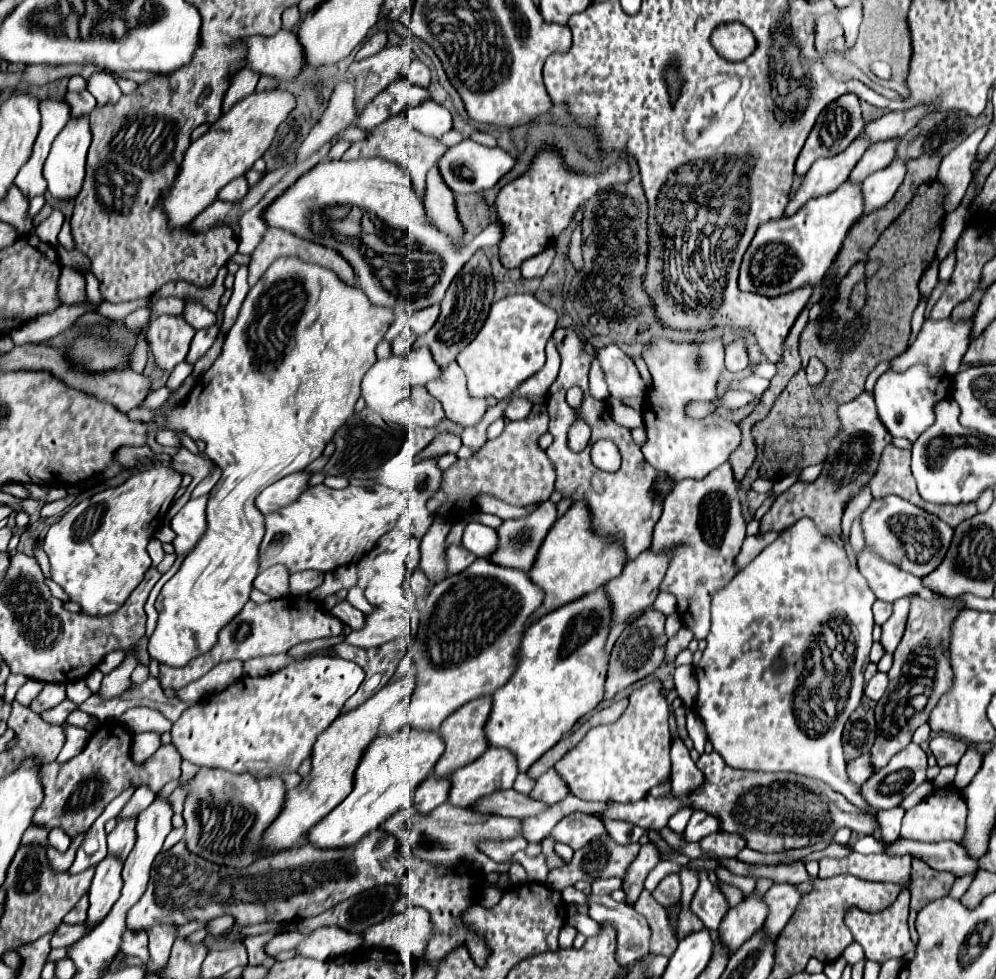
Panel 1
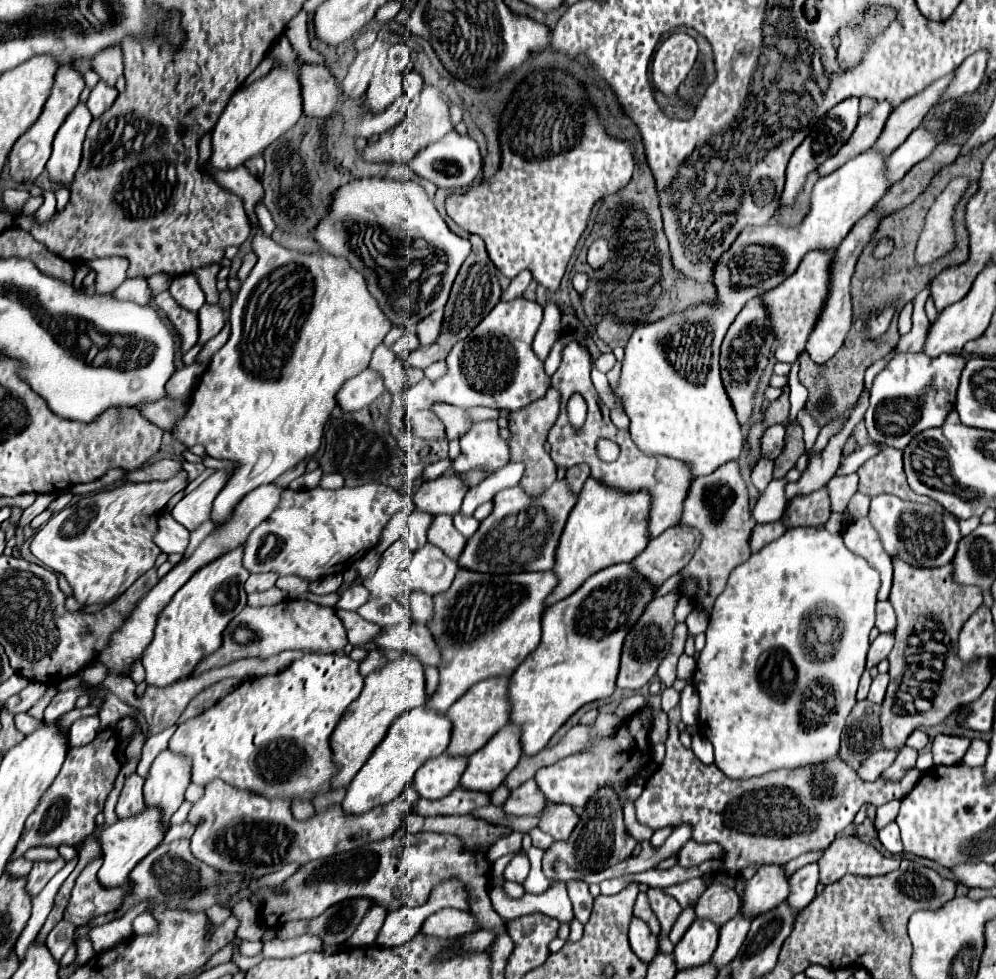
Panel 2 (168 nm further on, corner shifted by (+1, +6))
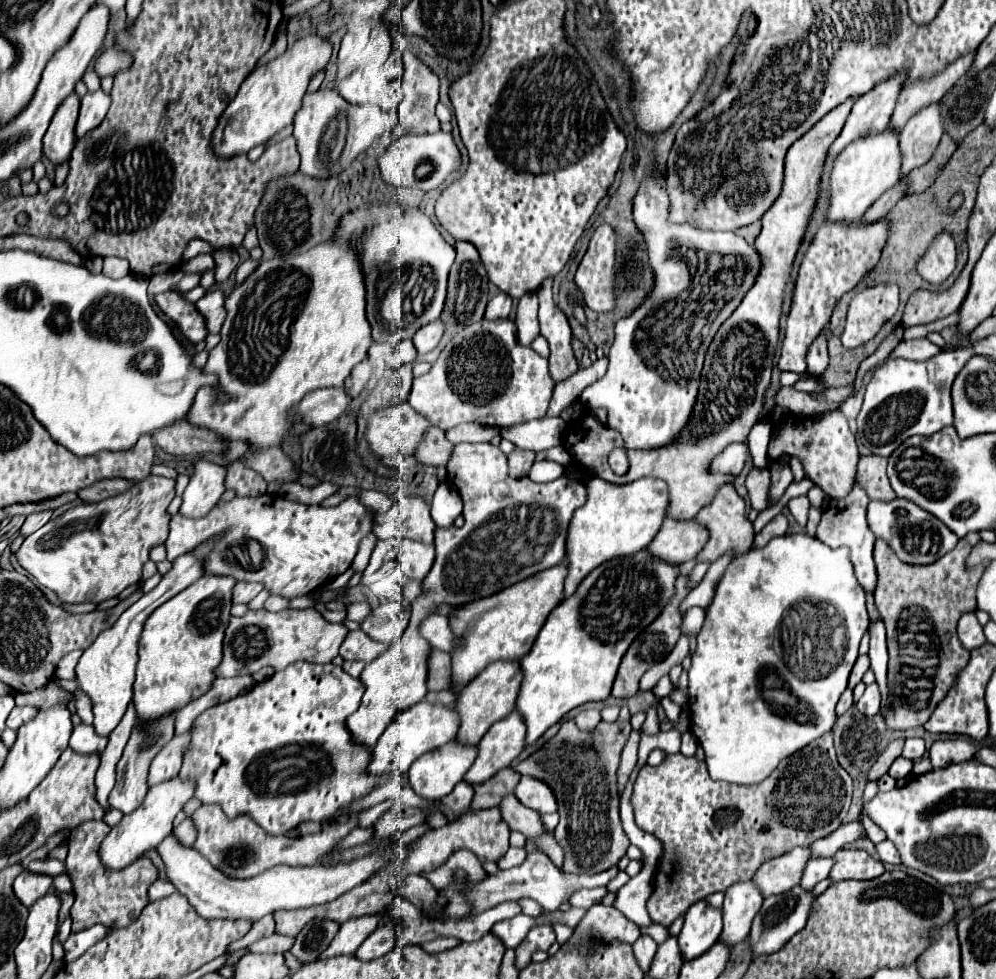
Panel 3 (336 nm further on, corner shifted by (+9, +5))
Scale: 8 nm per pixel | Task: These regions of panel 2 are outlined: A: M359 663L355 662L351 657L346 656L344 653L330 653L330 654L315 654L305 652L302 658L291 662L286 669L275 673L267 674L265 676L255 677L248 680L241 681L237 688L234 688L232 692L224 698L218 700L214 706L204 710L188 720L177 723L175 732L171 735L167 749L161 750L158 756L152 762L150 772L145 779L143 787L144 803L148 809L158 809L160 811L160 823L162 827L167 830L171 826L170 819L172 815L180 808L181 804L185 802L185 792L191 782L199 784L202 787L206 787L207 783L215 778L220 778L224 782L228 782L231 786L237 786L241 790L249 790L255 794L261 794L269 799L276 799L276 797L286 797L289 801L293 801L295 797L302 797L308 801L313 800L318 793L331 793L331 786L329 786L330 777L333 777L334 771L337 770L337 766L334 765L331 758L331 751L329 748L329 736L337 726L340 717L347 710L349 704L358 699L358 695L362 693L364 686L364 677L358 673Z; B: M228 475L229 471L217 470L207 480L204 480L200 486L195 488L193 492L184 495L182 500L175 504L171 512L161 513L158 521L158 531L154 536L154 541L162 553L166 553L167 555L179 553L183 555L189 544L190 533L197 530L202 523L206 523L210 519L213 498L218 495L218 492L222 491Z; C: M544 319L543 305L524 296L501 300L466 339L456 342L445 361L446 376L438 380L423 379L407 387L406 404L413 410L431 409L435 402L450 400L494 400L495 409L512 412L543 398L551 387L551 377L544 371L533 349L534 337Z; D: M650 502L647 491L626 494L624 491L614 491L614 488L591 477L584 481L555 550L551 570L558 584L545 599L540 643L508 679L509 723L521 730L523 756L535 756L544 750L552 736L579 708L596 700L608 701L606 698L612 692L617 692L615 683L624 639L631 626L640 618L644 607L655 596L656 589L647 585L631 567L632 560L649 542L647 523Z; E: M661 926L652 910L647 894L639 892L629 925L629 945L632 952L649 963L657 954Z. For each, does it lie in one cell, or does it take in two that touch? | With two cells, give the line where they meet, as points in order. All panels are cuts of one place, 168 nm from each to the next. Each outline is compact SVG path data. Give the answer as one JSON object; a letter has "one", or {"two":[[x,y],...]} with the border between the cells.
{"A":{"two":[[167,749],[190,760],[191,781]]},"B":{"two":[[170,512],[179,523],[190,532]]},"C":"one","D":{"two":[[630,563],[620,562],[603,567],[569,595],[545,607]]},"E":{"two":[[633,917],[639,917],[657,937]]}}

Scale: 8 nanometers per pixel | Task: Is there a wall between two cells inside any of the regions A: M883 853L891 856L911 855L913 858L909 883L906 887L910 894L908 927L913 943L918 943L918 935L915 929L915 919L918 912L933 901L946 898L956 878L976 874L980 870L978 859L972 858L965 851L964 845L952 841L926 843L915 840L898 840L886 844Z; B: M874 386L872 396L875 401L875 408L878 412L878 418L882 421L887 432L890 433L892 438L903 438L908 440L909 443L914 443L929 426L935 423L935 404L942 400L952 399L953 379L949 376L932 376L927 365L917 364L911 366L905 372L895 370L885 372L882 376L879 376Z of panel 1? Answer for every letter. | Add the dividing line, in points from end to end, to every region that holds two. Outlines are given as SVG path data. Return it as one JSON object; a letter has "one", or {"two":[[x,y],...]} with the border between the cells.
{"A":{"two":[[913,859],[919,858],[931,868],[937,871],[949,872],[955,878]]},"B":"one"}

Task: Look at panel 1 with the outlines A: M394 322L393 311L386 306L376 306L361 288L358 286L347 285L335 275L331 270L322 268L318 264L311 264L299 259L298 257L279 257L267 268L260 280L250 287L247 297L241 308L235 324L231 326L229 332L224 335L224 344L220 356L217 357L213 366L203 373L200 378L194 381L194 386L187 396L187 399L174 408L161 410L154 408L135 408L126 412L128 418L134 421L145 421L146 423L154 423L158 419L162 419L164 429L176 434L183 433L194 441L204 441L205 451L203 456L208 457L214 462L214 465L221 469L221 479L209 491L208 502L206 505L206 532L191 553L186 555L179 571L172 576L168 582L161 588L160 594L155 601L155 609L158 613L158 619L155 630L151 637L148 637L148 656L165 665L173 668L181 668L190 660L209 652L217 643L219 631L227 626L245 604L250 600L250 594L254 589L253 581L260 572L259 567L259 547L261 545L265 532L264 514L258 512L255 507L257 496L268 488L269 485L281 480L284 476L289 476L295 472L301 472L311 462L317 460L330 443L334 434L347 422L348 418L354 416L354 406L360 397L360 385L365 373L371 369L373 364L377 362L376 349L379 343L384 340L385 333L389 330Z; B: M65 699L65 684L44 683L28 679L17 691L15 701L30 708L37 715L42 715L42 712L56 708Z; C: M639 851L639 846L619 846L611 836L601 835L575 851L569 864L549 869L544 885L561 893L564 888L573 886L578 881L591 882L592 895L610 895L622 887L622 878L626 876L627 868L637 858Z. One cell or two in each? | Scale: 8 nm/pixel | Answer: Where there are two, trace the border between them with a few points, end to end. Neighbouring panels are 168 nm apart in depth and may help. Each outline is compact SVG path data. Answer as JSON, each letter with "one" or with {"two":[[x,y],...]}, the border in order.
{"A":"one","B":{"two":[[45,683],[29,704],[30,707]]},"C":{"two":[[621,879],[616,876],[599,877],[591,882]]}}

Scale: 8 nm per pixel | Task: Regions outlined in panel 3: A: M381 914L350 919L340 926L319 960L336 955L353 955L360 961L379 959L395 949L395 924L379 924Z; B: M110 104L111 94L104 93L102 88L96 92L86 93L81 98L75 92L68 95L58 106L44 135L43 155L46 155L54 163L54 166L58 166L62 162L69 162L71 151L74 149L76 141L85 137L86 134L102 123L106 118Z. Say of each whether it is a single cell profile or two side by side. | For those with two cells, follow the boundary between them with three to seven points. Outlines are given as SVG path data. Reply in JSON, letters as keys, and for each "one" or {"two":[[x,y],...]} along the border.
{"A":{"two":[[380,925],[357,947],[355,955]]},"B":{"two":[[81,98],[74,128],[74,134],[77,139]]}}

